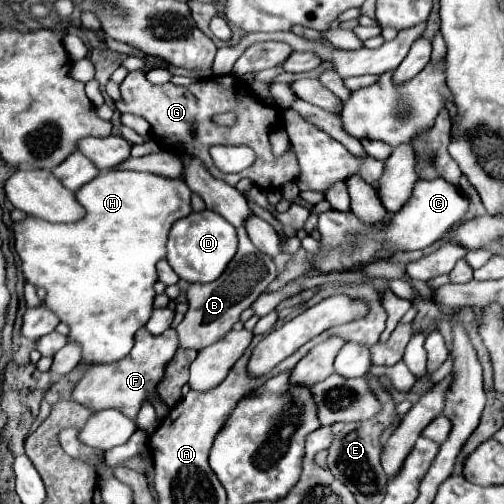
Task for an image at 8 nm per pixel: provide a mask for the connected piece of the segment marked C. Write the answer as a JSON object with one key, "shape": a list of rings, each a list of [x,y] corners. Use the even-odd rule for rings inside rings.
{"shape":[[[433,179],[433,181],[417,181],[409,203],[405,203],[401,211],[393,215],[393,221],[381,225],[365,225],[351,211],[349,213],[325,211],[319,215],[321,251],[313,255],[313,269],[329,273],[359,263],[369,263],[379,249],[387,249],[391,253],[425,249],[435,241],[439,241],[453,225],[461,223],[467,207],[469,201],[459,191],[459,187],[447,183],[445,179]]]}

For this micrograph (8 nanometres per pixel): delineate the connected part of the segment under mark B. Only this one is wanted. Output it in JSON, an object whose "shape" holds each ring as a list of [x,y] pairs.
{"shape":[[[243,227],[237,229],[237,235],[239,235],[239,249],[235,253],[235,257],[231,259],[231,263],[227,265],[225,273],[219,279],[215,279],[213,283],[207,283],[207,285],[195,283],[187,289],[189,311],[185,313],[185,319],[181,321],[181,325],[177,327],[179,347],[201,351],[207,345],[213,345],[215,341],[225,337],[233,329],[233,325],[239,321],[239,315],[247,307],[251,307],[251,303],[261,293],[265,293],[269,283],[277,277],[273,259],[257,251],[257,247],[251,243],[251,239]]]}

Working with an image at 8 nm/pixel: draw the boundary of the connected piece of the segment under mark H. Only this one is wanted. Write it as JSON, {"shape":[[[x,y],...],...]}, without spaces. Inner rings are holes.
{"shape":[[[109,169],[77,191],[77,199],[87,211],[81,221],[57,225],[27,217],[13,225],[15,251],[21,259],[25,281],[47,291],[45,305],[71,327],[69,339],[83,347],[81,365],[111,363],[129,355],[135,343],[135,333],[147,323],[153,311],[153,285],[157,281],[155,265],[167,255],[167,233],[177,219],[191,213],[191,195],[193,191],[183,179],[163,179],[155,173]]]}

